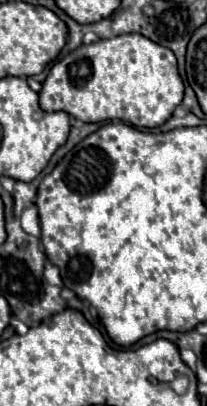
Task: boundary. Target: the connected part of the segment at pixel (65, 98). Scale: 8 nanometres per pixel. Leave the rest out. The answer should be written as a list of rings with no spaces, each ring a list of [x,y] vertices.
[[[128,33],[112,39],[100,39],[92,45],[80,45],[56,61],[44,79],[40,91],[40,107],[44,111],[66,111],[68,115],[86,123],[118,119],[140,129],[154,129],[172,117],[174,109],[182,103],[182,97],[184,83],[180,79],[174,53],[140,33]]]

